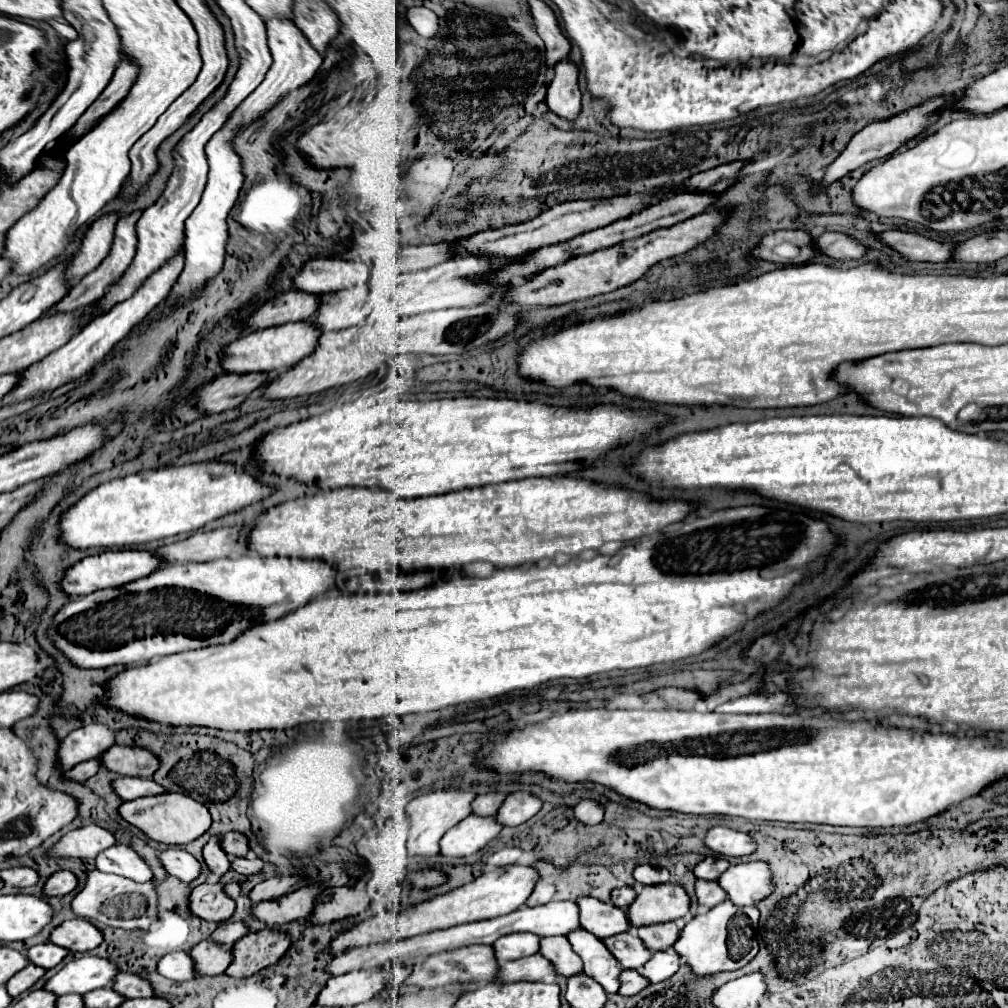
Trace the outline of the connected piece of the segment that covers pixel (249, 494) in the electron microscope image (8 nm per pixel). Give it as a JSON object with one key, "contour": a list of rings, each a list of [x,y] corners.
{"contour":[[[198,462],[188,466],[144,470],[104,482],[84,494],[60,516],[58,540],[74,550],[146,544],[182,532],[194,532],[224,514],[266,498],[268,492],[270,490],[266,486],[244,474],[236,464]]]}

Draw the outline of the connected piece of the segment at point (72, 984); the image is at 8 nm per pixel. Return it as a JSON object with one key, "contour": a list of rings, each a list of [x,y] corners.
{"contour":[[[82,956],[68,962],[58,974],[54,974],[42,990],[56,992],[56,996],[64,994],[86,994],[96,988],[104,988],[118,974],[116,966],[106,958],[98,956]]]}

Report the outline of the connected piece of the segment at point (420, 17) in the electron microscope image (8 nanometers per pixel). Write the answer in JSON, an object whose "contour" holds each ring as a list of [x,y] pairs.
{"contour":[[[416,6],[416,8],[408,8],[406,10],[406,20],[410,22],[410,26],[424,38],[430,38],[436,34],[438,30],[438,16],[424,8],[424,6]]]}

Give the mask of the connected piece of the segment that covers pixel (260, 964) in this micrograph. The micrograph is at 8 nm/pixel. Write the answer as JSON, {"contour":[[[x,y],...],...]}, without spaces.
{"contour":[[[260,930],[254,934],[242,936],[242,940],[232,944],[232,962],[226,968],[226,974],[232,978],[248,978],[262,968],[268,968],[284,956],[290,946],[290,938],[282,932]]]}

